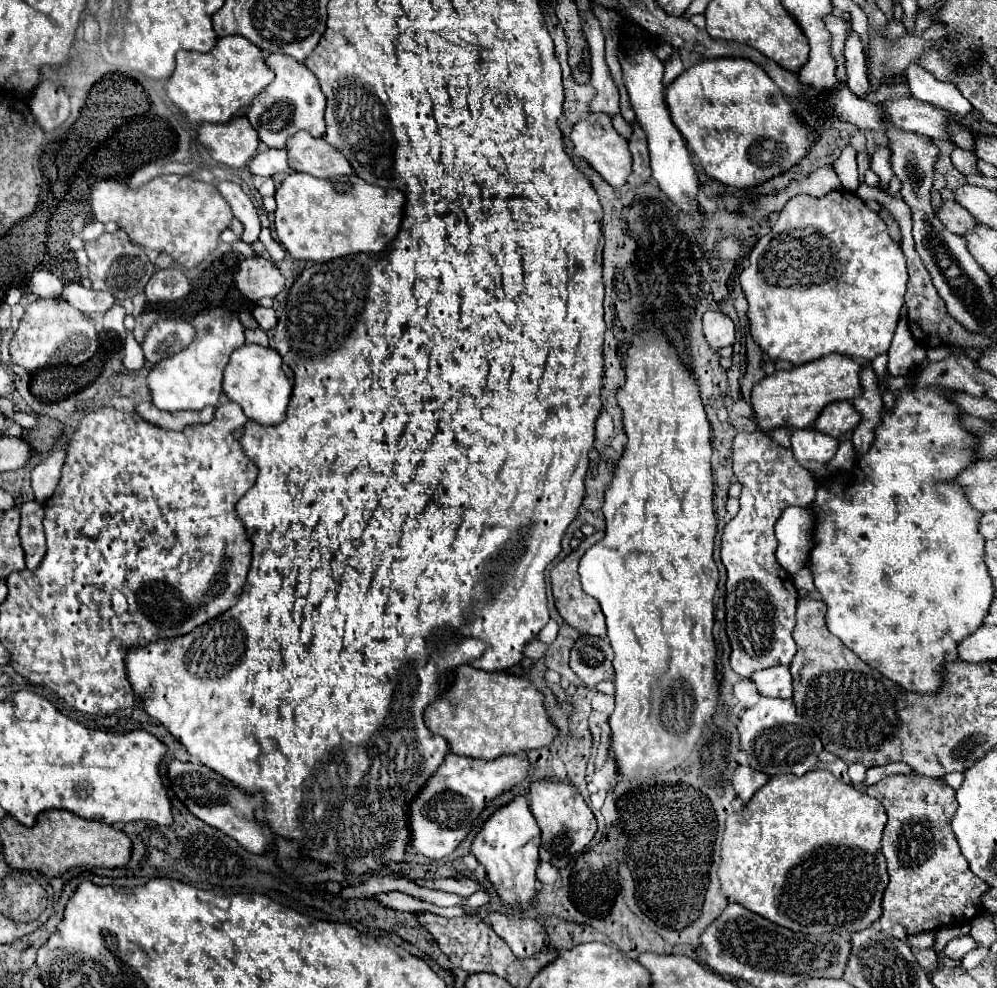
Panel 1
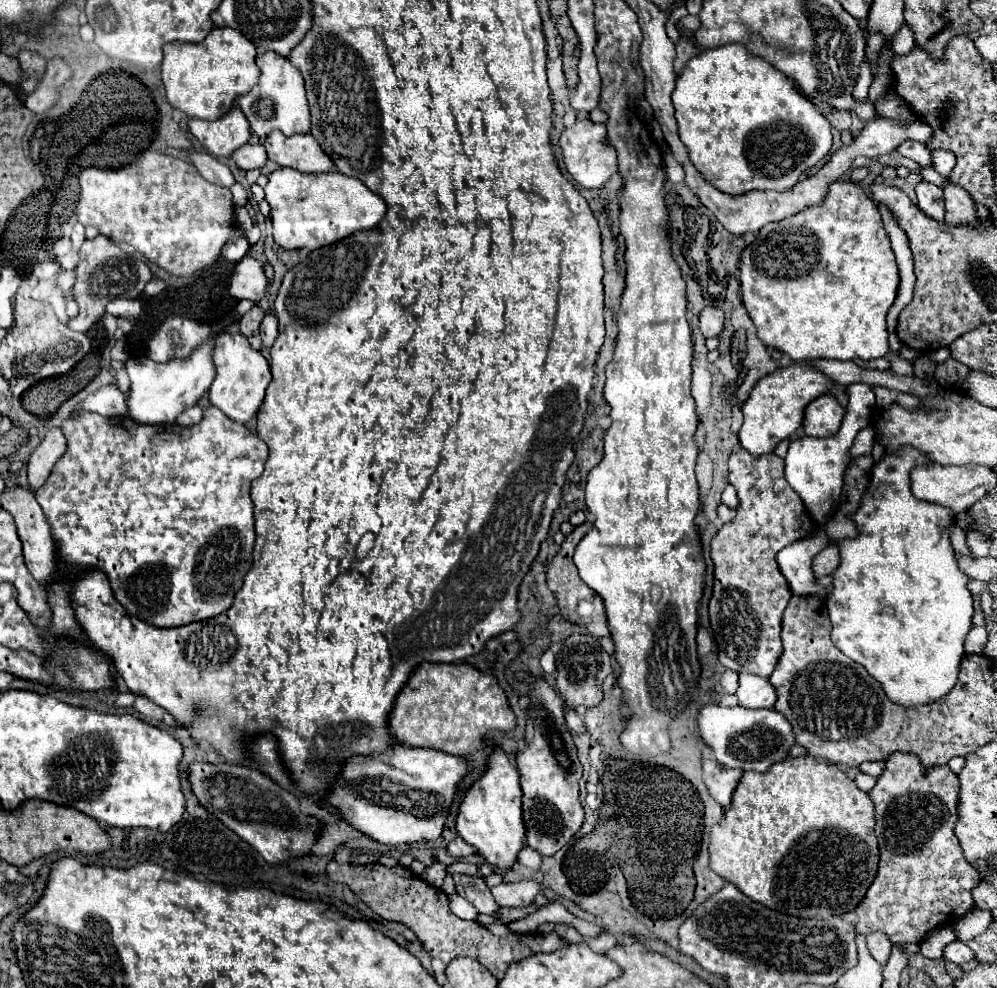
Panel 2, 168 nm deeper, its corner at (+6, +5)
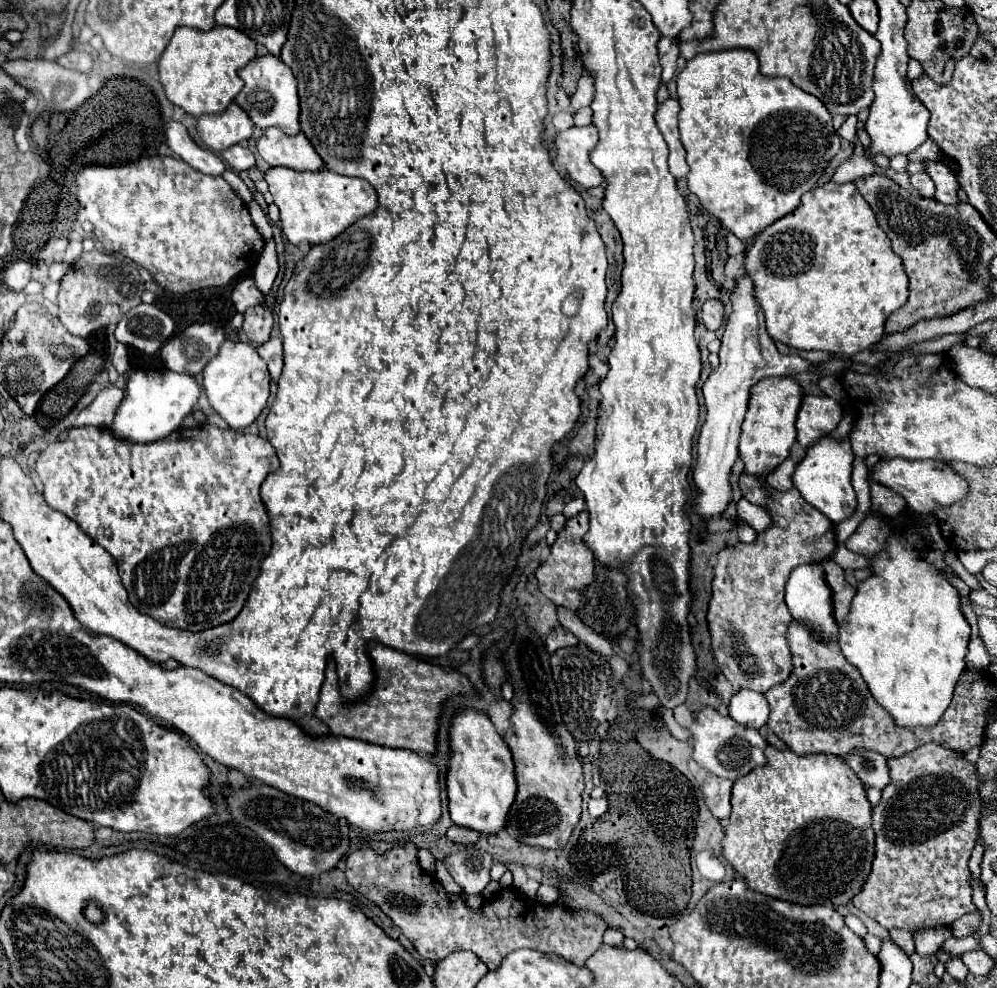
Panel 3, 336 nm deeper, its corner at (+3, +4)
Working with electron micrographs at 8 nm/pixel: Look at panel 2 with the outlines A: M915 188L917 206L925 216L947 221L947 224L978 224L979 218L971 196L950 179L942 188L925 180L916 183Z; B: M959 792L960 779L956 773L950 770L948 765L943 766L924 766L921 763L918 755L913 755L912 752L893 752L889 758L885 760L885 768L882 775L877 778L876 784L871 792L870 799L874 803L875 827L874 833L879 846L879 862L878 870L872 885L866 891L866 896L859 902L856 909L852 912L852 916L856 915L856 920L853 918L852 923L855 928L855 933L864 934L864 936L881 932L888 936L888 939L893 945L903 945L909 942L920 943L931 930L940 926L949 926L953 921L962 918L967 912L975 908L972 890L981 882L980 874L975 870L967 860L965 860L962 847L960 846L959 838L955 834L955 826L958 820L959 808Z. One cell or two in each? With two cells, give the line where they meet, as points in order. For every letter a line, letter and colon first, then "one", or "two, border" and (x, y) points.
A: two, border (941, 188), (943, 204), (945, 220)
B: one

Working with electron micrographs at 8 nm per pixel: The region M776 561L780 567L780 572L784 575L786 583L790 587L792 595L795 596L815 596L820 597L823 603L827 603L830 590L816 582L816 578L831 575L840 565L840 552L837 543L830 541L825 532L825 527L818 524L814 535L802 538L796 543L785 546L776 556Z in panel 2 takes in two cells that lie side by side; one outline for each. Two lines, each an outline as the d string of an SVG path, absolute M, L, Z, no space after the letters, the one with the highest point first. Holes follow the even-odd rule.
M818 524L814 535L789 544L778 552L776 561L792 595L820 597L823 603L827 603L830 590L816 582L813 560L829 542L831 541L825 532L825 527Z
M833 541L827 544L813 560L813 571L817 578L831 575L840 565L839 546Z

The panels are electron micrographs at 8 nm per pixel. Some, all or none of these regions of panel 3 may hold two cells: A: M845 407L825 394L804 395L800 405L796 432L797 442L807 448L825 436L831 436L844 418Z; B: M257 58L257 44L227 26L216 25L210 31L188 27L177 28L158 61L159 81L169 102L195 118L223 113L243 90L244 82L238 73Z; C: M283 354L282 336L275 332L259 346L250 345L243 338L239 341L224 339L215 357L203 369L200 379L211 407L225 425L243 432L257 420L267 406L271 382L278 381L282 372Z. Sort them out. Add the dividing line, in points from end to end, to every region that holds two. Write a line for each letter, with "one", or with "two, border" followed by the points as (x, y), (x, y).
A: one
B: one
C: two, border (256, 346), (256, 352), (266, 364), (272, 381)

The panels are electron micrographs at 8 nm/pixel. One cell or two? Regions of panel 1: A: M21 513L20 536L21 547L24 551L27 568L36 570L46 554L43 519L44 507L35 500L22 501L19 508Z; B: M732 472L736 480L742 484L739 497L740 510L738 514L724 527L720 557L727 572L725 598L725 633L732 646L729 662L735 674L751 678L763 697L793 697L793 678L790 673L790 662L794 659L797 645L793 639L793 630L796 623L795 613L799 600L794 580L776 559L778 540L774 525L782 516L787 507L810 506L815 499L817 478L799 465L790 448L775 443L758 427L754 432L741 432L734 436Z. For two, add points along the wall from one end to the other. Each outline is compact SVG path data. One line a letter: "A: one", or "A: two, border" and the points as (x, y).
A: one
B: two, border (788, 666), (775, 664), (772, 667), (759, 668), (751, 677)

